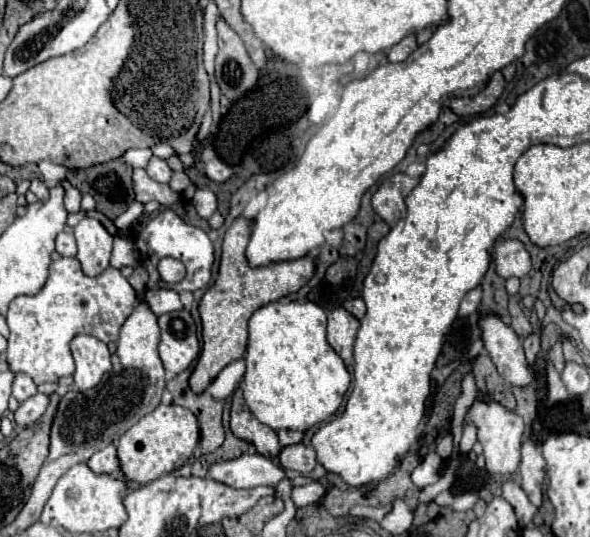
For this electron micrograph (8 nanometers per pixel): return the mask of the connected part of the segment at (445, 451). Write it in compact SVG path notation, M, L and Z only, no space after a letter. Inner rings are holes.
M449 431L449 433L438 442L436 452L439 453L443 459L447 459L447 457L451 456L451 451L453 451L453 433Z

